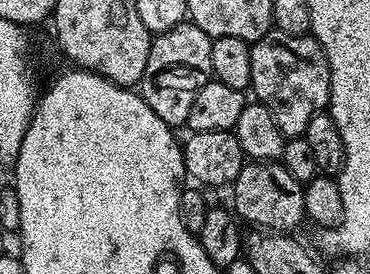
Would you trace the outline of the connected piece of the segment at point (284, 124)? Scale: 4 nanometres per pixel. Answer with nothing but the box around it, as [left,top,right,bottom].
[251,30,331,138]

